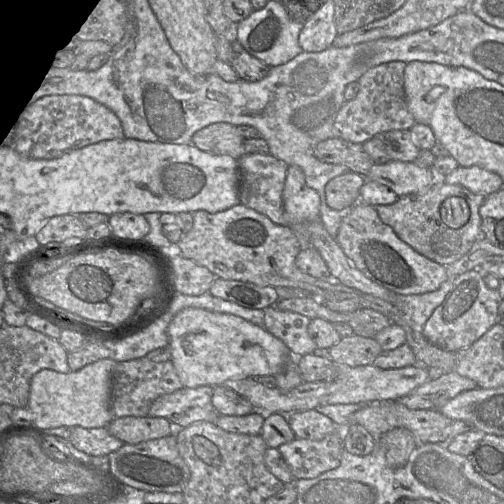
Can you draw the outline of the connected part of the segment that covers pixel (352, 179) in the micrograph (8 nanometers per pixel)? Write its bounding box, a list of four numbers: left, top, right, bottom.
[325,171,366,212]

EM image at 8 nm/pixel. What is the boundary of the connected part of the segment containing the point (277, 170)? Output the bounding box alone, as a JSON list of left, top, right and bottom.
[240,154,289,225]

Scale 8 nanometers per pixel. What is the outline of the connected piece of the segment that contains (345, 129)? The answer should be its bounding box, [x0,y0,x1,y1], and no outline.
[335,61,416,143]

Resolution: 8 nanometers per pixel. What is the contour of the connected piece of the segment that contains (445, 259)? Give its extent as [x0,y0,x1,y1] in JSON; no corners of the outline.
[374,182,486,266]

